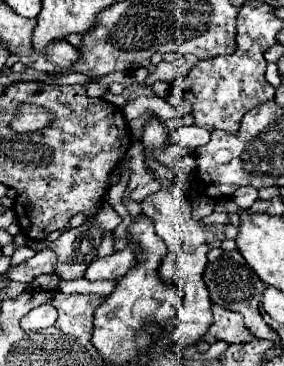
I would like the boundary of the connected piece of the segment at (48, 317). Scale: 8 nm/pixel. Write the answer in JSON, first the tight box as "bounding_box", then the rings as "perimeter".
{"bounding_box":[22,303,56,331],"perimeter":[[[48,303],[32,309],[28,315],[22,317],[22,329],[28,329],[28,331],[38,331],[54,323],[56,323],[56,309],[52,309],[52,305]]]}

